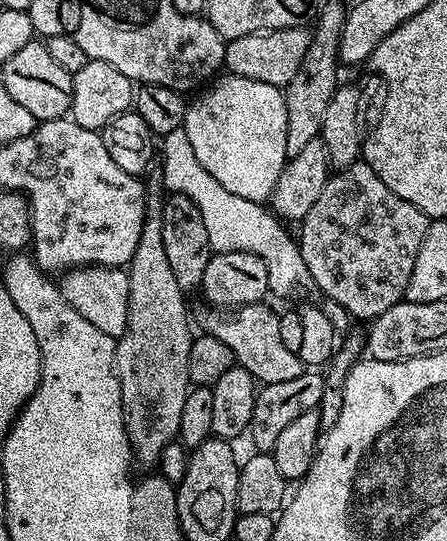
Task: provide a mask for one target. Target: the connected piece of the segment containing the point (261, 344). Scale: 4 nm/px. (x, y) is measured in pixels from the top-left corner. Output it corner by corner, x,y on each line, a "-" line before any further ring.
202,302
198,309
193,309
192,320
202,327
201,331
214,336
224,346
232,350
237,367
248,370
259,385
275,384
276,382
292,382
292,378
300,378
304,371
302,360
297,352
288,350
278,333
277,311
269,308
269,303
245,304
239,308
216,308

